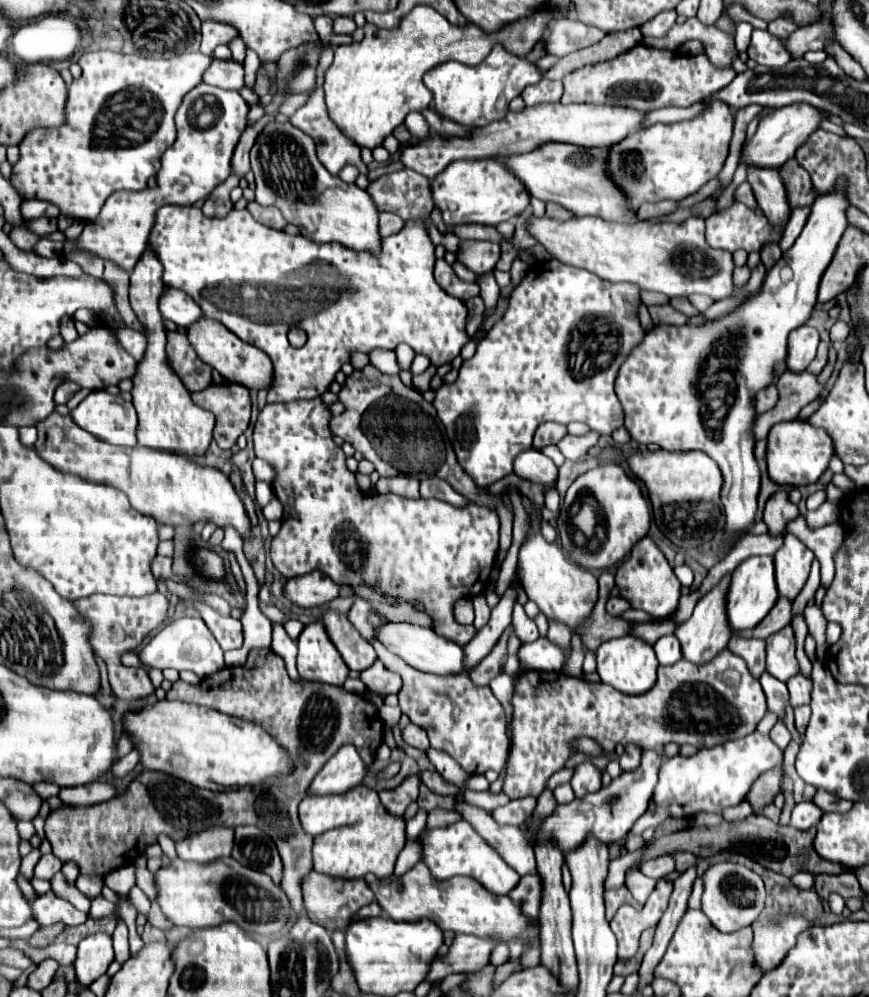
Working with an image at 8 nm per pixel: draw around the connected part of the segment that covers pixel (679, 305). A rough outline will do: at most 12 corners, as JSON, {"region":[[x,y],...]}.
{"region":[[672,298],[669,304],[692,317],[698,313],[688,298]]}

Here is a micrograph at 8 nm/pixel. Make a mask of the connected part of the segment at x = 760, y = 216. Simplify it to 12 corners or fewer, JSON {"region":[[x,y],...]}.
{"region":[[740,202],[706,218],[706,240],[728,252],[778,244],[760,208]]}

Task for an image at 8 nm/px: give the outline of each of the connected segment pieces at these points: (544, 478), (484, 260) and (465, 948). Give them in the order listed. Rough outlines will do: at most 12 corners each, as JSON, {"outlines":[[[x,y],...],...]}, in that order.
{"outlines":[[[538,450],[514,460],[514,474],[536,484],[558,480],[556,464]],[[464,240],[458,260],[472,272],[488,272],[500,258],[492,242]],[[456,936],[448,956],[432,962],[428,980],[488,966],[496,940]]]}

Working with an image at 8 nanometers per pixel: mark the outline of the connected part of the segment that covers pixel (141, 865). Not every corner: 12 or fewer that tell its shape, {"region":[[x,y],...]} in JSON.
{"region":[[146,856],[136,860],[136,886],[156,900],[156,880]]}

